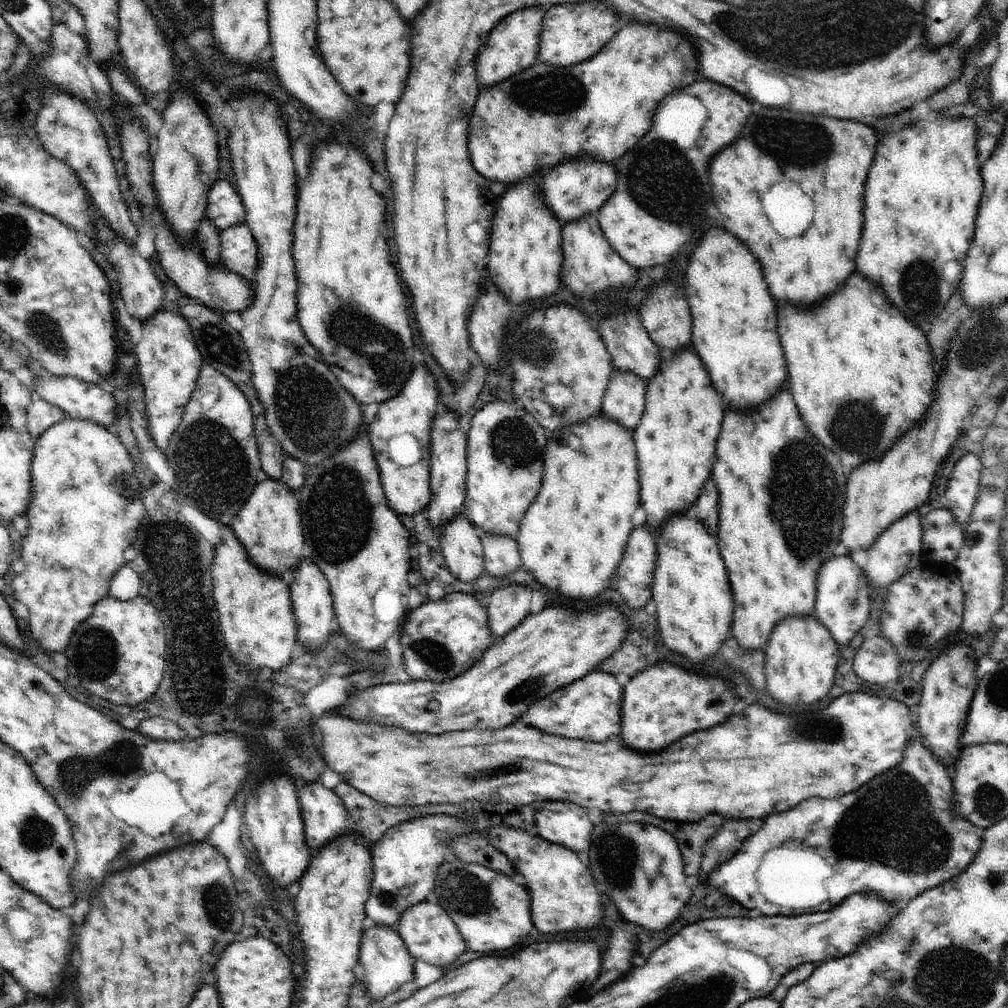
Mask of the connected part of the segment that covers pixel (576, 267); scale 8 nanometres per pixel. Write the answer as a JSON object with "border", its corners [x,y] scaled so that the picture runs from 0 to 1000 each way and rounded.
{"border":[[[591,211],[560,221],[557,226],[557,237],[560,255],[557,272],[562,278],[562,284],[565,284],[569,292],[581,294],[585,298],[589,292],[601,290],[602,293],[605,288],[618,284],[625,286],[631,280],[631,268],[633,267],[617,258],[617,255],[607,246],[593,222]]]}

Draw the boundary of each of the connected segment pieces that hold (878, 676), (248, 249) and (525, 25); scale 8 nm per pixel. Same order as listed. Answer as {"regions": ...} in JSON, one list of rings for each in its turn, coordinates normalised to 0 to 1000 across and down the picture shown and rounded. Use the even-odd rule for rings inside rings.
{"regions":[[[[871,627],[857,634],[846,655],[846,664],[851,673],[873,681],[889,677],[896,661],[891,644]]],[[[244,222],[232,223],[218,229],[218,236],[220,264],[250,280],[256,266],[257,248],[248,225]]],[[[530,5],[514,9],[494,22],[494,26],[486,34],[482,48],[474,55],[473,78],[478,88],[506,78],[533,62],[540,15],[540,9],[537,6]]]]}

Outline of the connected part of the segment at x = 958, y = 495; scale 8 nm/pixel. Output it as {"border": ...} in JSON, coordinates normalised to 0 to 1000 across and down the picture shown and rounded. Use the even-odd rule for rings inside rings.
{"border":[[[960,448],[948,458],[941,472],[938,487],[939,505],[954,524],[959,521],[968,498],[973,466],[974,457],[971,451]]]}

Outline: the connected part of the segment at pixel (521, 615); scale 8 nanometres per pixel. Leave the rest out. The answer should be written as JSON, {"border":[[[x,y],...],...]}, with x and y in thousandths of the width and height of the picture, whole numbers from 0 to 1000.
{"border":[[[508,574],[508,579],[493,583],[487,590],[486,598],[483,601],[484,604],[484,619],[486,625],[489,627],[492,635],[497,634],[501,629],[504,629],[508,623],[512,623],[522,611],[524,611],[524,603],[526,603],[526,595],[528,595],[528,585],[518,581],[518,579],[510,579],[511,576]]]}

